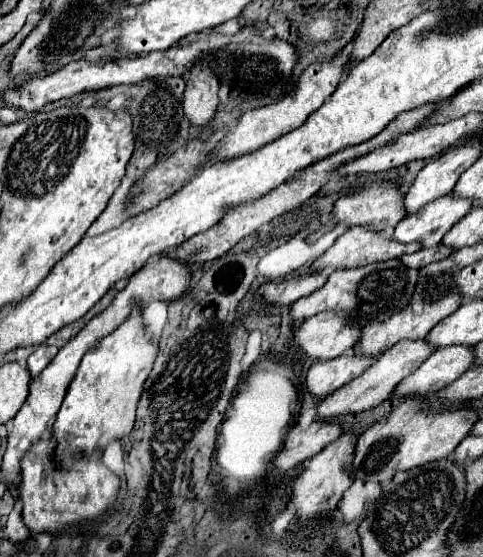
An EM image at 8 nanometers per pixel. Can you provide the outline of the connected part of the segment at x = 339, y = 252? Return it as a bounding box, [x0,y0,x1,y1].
[310,226,420,272]

